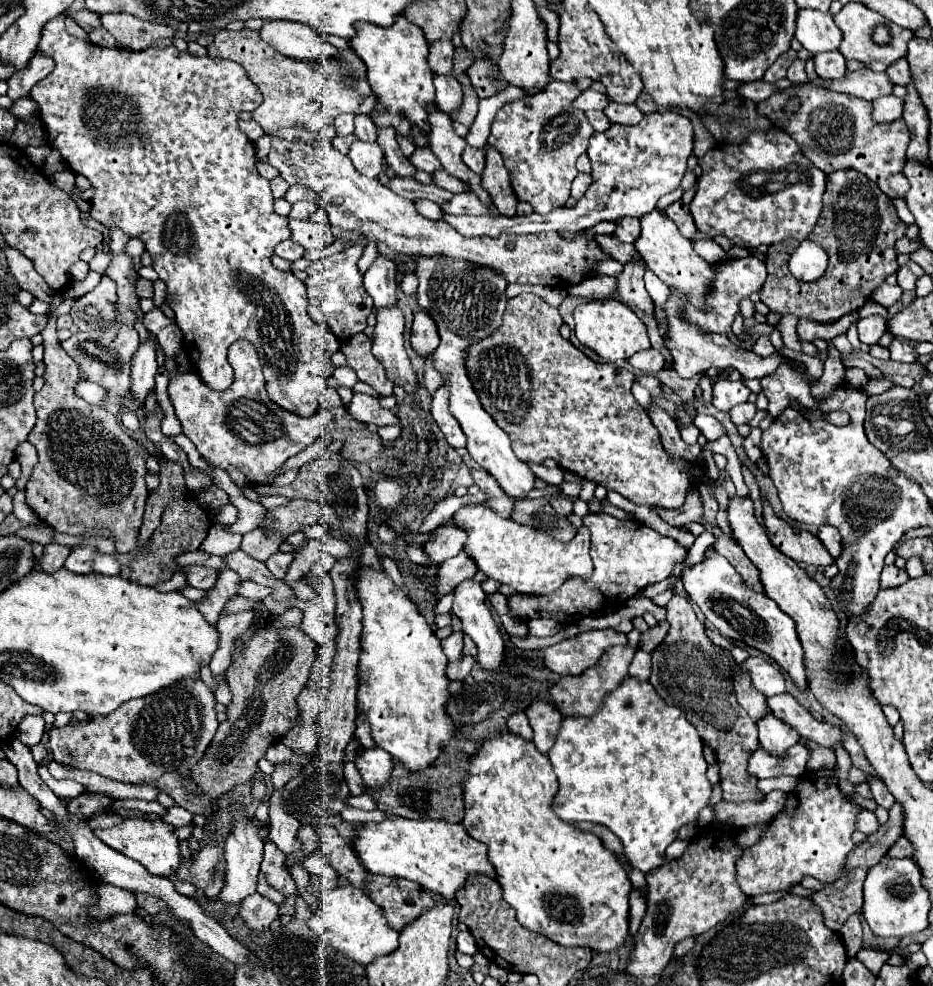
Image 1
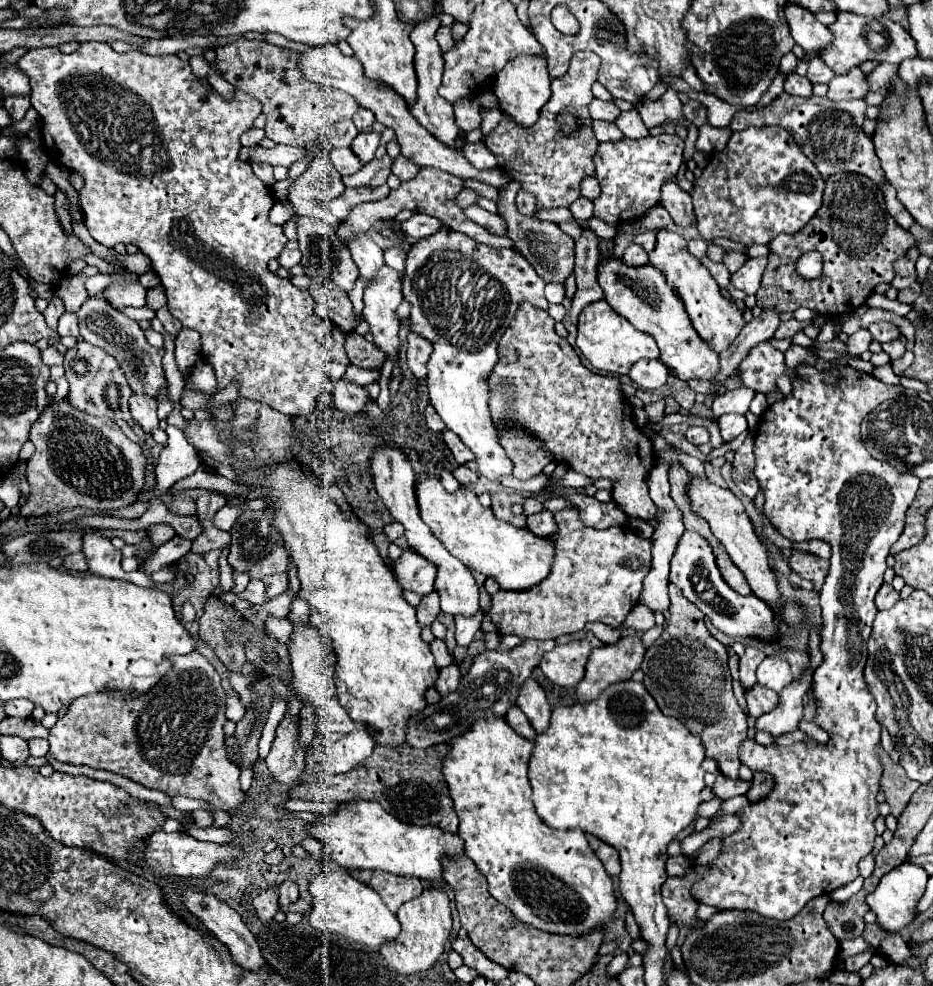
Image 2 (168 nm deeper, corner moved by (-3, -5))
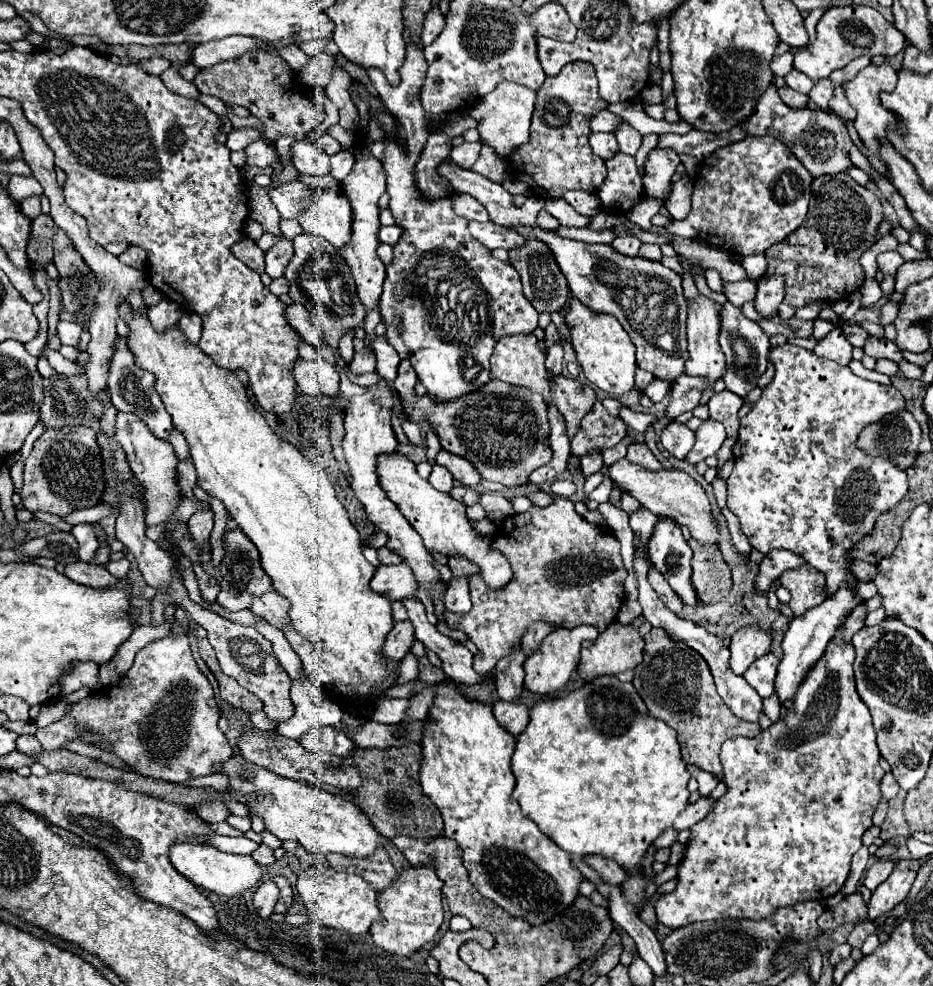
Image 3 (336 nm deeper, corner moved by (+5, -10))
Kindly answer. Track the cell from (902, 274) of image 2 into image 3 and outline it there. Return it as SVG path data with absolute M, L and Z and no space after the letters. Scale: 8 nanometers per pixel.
M893 250L893 252L885 252L885 254L879 254L877 256L877 264L879 264L879 270L885 274L885 276L897 276L897 270L899 270L899 266L903 264L905 260L899 256L899 252L897 250Z

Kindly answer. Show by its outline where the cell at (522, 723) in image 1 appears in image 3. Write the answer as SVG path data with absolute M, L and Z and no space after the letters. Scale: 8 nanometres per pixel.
M497 700L497 704L493 704L493 716L515 738L529 724L529 708L523 702L501 702L501 700Z

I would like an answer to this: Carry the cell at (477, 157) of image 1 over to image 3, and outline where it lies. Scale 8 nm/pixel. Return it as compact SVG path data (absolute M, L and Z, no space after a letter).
M463 142L455 148L451 148L451 154L449 158L461 166L461 168L471 168L475 162L477 162L477 156L479 156L479 150L481 150L481 144L475 142L475 144L469 144L469 142Z

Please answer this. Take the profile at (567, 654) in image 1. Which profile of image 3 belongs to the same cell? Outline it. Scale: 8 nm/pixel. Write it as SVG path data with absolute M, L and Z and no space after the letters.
M577 626L577 628L559 628L553 630L543 642L539 652L535 652L531 658L525 660L523 668L525 668L525 688L535 692L535 694L551 694L557 692L559 688L563 688L571 674L575 672L577 664L579 664L579 652L581 652L581 642L583 640L595 640L597 638L597 630L589 628L589 626Z

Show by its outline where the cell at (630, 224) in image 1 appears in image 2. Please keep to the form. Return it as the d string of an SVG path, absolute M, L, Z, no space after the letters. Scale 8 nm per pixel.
M645 231L645 233L637 233L637 235L635 235L635 241L637 241L643 249L647 249L647 251L651 251L651 249L657 245L655 233L649 233L649 231Z

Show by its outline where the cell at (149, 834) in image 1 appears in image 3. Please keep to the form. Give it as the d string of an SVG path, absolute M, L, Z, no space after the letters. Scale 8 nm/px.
M173 844L173 848L169 848L169 862L195 886L213 890L223 896L237 896L261 880L261 868L251 856L221 852L209 844Z

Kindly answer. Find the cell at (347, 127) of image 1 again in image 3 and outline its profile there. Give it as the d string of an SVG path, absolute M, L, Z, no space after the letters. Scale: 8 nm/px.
M327 132L325 134L321 134L319 138L317 138L317 142L315 142L317 146L321 146L321 150L325 150L325 154L337 154L339 150L341 150L341 144L333 138L333 136L329 136Z

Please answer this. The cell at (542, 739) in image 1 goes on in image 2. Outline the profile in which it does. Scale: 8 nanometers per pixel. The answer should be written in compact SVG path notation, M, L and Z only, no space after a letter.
M529 677L521 687L519 687L519 697L517 697L517 705L521 707L521 711L529 717L529 721L533 723L535 731L545 731L549 725L549 717L551 717L551 707L545 699L543 689L539 687L539 683Z

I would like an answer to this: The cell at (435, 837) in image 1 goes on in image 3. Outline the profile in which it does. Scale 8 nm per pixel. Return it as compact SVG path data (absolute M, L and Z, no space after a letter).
M231 756L217 770L231 778L229 788L237 788L237 792L245 794L255 792L261 796L257 804L249 804L249 810L251 814L265 818L265 828L279 840L297 840L311 854L327 856L333 852L347 858L371 858L375 850L387 848L385 836L377 832L365 812L361 812L361 808L345 800L341 794L309 788L297 780L277 776L265 768L257 768L255 764L245 762L243 756Z

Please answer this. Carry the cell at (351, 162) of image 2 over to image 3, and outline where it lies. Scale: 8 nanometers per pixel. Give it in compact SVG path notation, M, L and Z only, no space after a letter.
M297 140L291 146L293 164L305 176L327 176L329 174L329 156L307 140Z

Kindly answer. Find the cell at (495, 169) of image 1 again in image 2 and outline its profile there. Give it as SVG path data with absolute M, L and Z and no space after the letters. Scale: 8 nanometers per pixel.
M521 185L505 187L497 203L501 217L507 221L507 227L509 227L507 235L515 243L515 249L533 265L533 269L537 271L537 275L541 275L545 283L565 283L567 277L573 273L573 261L575 261L573 237L563 233L555 223L545 223L545 221L521 215L515 207L515 195L519 189Z

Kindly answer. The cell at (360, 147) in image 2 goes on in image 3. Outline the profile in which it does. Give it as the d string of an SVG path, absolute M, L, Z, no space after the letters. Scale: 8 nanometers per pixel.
M341 150L331 156L331 176L335 180L345 180L355 166L355 154L349 150Z

